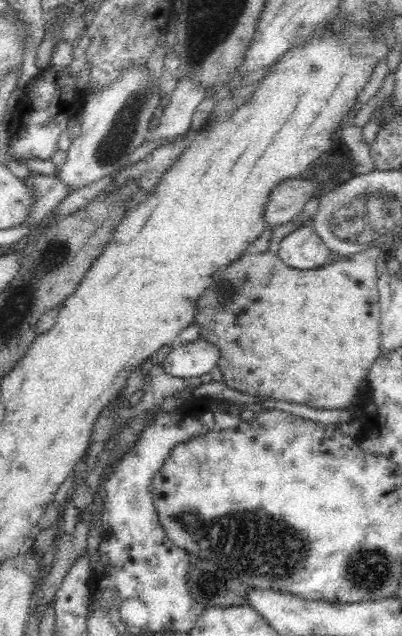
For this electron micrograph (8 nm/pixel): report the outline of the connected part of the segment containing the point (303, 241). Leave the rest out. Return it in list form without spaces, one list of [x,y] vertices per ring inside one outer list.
[[[309,224],[291,231],[279,244],[281,248],[277,255],[289,268],[318,269],[333,258],[331,251]]]

